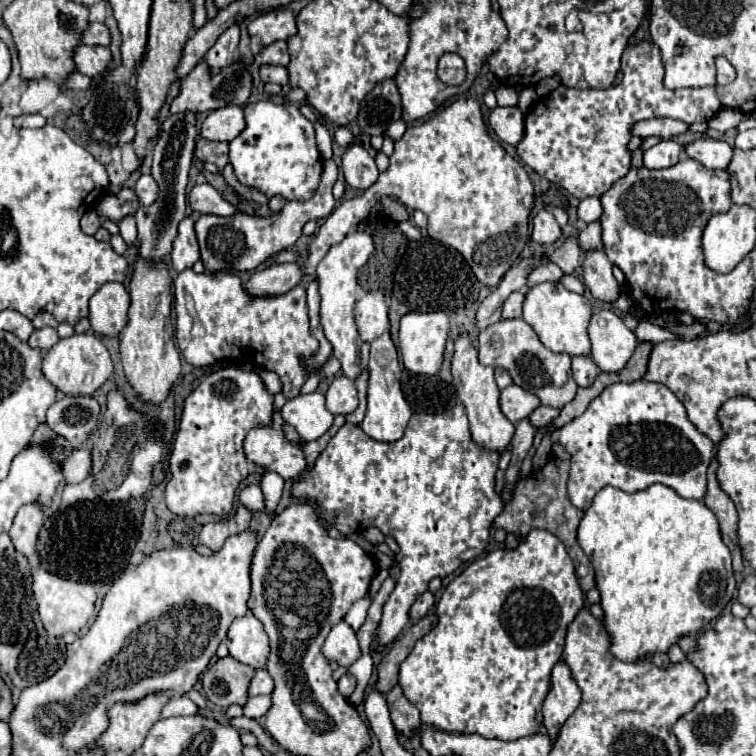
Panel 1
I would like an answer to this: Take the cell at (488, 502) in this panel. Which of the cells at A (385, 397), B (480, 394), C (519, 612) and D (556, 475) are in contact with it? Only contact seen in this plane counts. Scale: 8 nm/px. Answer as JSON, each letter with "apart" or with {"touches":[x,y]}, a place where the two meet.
{"A":{"touches":[385,441]},"B":{"touches":[470,430]},"C":{"touches":[467,564]},"D":{"touches":[497,515]}}

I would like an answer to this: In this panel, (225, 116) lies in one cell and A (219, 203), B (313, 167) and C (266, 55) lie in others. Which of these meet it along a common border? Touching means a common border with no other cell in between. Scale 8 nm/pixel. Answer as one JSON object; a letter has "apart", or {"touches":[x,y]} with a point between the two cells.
{"A":"apart","B":{"touches":[243,127]},"C":"apart"}

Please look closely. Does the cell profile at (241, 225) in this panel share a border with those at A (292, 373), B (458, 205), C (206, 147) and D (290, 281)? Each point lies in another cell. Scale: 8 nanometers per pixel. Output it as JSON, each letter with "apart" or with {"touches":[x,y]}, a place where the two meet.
{"A":{"touches":[219,271]},"B":{"touches":[331,211]},"C":"apart","D":{"touches":[259,267]}}

